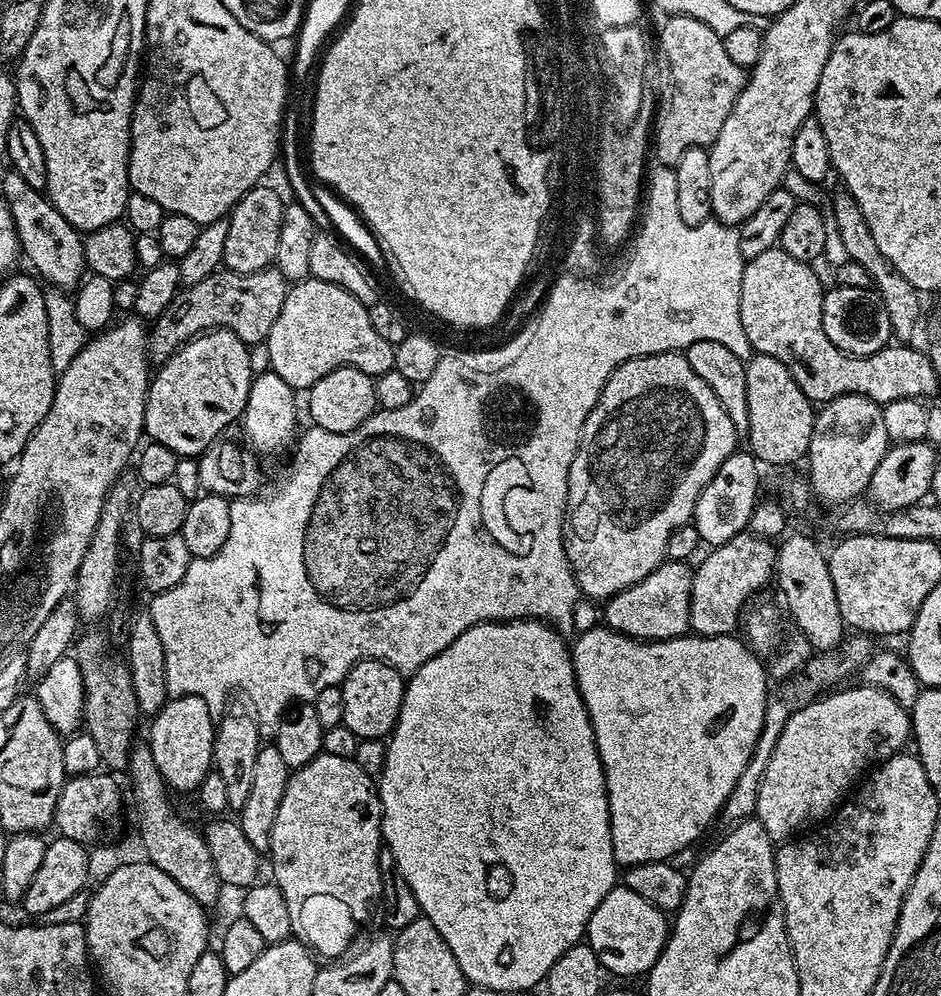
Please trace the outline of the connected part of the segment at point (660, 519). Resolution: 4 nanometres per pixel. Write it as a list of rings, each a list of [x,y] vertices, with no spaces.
[[[683,351],[639,356],[633,360],[622,362],[616,367],[614,374],[610,374],[606,386],[601,390],[594,410],[590,410],[590,414],[582,426],[580,449],[576,451],[576,457],[570,466],[570,478],[568,479],[568,505],[564,511],[564,549],[572,573],[576,575],[576,584],[587,599],[589,596],[592,600],[607,602],[622,590],[642,582],[642,578],[646,578],[646,574],[650,574],[657,566],[664,563],[666,542],[670,542],[670,534],[674,534],[674,530],[678,530],[683,524],[691,521],[702,490],[706,490],[710,478],[714,478],[714,474],[718,474],[718,466],[722,466],[722,462],[726,462],[726,458],[730,458],[733,452],[737,451],[736,439],[738,439],[736,427],[734,422],[730,422],[726,410],[722,410],[722,402],[718,402],[714,390],[710,390],[710,386],[706,386],[706,382],[702,382],[702,378],[698,378],[698,374],[694,374],[694,369],[690,367],[688,357]]]

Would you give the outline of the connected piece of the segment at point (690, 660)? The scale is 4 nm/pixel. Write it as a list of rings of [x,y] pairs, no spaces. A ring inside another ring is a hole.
[[[599,626],[588,628],[576,644],[571,645],[572,665],[578,682],[578,690],[584,699],[588,717],[594,730],[598,758],[602,762],[608,809],[610,810],[610,838],[614,846],[614,858],[617,865],[658,864],[671,861],[672,856],[688,848],[714,821],[724,809],[726,798],[730,798],[730,790],[738,782],[742,770],[746,770],[746,762],[750,762],[750,754],[754,754],[754,746],[758,742],[758,734],[762,734],[762,718],[766,718],[766,702],[770,691],[770,676],[759,655],[739,635],[698,636],[685,634],[669,640],[635,640],[632,636],[623,636],[613,628]]]

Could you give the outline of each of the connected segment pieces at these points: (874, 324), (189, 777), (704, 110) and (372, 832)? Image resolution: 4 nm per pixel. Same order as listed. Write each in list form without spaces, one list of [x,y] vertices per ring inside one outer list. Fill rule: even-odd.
[[[832,286],[825,291],[822,302],[822,330],[838,350],[851,356],[869,356],[889,347],[893,339],[890,317],[880,295],[872,288],[858,286]]]
[[[178,696],[169,699],[161,712],[151,717],[148,728],[148,740],[146,747],[153,752],[154,766],[158,766],[161,776],[169,789],[177,788],[180,792],[195,793],[199,789],[202,778],[206,778],[208,772],[213,771],[212,766],[212,743],[216,737],[216,724],[214,714],[197,696]]]
[[[668,16],[665,21],[660,28],[660,48],[668,59],[676,89],[656,116],[656,160],[661,165],[674,166],[686,150],[708,148],[716,141],[738,94],[742,94],[746,69],[726,54],[723,36],[714,34],[698,18]]]
[[[321,752],[306,762],[306,766],[295,769],[289,775],[282,806],[278,806],[278,818],[274,818],[270,849],[271,879],[282,890],[282,898],[286,898],[292,936],[307,944],[317,957],[343,957],[353,947],[356,924],[362,923],[371,914],[375,904],[377,907],[381,903],[384,894],[378,866],[378,854],[382,847],[381,826],[377,781],[368,776],[362,766],[358,766],[355,758],[334,758],[334,754]]]

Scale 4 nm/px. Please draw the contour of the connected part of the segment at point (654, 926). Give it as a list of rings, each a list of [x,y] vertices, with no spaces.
[[[617,886],[606,894],[606,898],[602,898],[602,902],[598,902],[598,910],[590,914],[586,943],[594,950],[605,973],[643,977],[652,969],[654,962],[658,962],[662,950],[668,945],[669,935],[670,920],[665,913],[646,902],[642,894]]]

